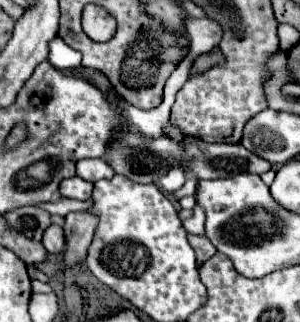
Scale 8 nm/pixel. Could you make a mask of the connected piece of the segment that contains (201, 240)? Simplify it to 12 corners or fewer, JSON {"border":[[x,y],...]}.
{"border":[[188,235],[198,263],[216,255],[216,247],[206,237]]}

